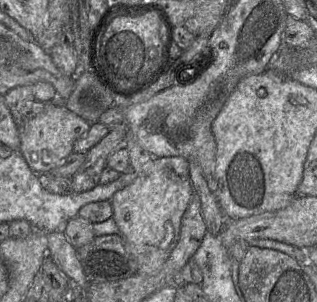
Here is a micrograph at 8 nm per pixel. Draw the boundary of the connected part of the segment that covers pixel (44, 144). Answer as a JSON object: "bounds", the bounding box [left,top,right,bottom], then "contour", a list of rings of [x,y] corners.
{"bounds":[20,102,91,174],"contour":[[[50,102],[45,110],[20,127],[20,152],[36,174],[48,173],[58,167],[72,152],[75,142],[85,135],[91,123],[73,113],[63,102]]]}

